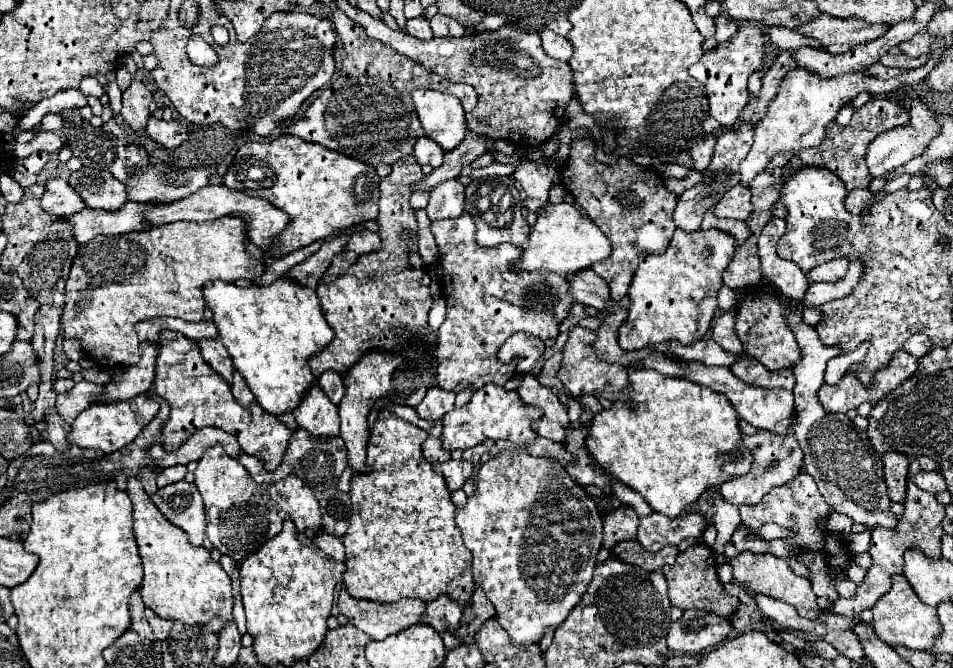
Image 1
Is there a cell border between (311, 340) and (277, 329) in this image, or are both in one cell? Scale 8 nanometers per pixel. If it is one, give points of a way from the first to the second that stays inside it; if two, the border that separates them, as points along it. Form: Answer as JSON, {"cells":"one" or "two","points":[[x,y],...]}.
{"cells":"one","points":[[296,327]]}

